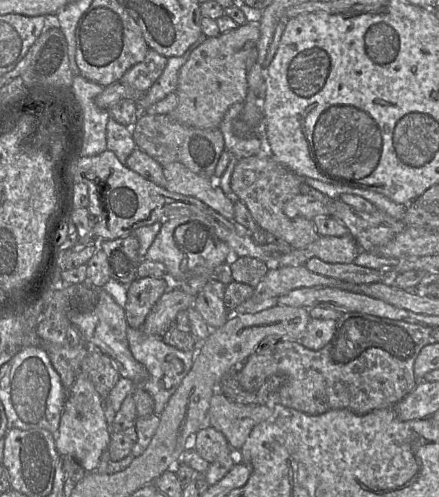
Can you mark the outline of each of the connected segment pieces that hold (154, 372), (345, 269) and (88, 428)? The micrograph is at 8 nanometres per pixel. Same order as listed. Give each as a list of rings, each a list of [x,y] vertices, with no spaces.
[[[128,327],[127,340],[133,358],[145,367],[148,374],[144,382],[135,386],[141,387],[151,395],[154,401],[153,414],[151,415],[159,416],[175,389],[190,371],[196,351],[180,351],[165,344],[161,336],[144,334],[141,328],[135,329]]]
[[[311,257],[307,260],[304,266],[312,273],[357,285],[379,282],[392,284],[393,280],[399,275],[399,273],[394,270],[376,270],[354,263],[332,264],[321,261],[315,257]]]
[[[79,373],[75,383],[66,392],[63,411],[55,436],[55,448],[60,456],[69,456],[86,473],[91,473],[96,470],[100,456],[107,449],[109,440],[109,426],[103,414],[102,398],[87,375]]]

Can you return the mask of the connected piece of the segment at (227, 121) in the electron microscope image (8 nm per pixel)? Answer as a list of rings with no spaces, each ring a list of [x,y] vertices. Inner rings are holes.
[[[241,103],[235,104],[232,107],[230,107],[230,109],[225,114],[219,126],[219,130],[221,131],[223,135],[223,139],[224,139],[224,151],[226,150],[232,153],[233,157],[228,165],[228,168],[226,169],[226,172],[224,173],[221,179],[218,179],[216,181],[215,185],[221,185],[223,193],[232,198],[234,198],[234,196],[231,189],[231,175],[233,173],[236,163],[240,159],[250,157],[250,156],[258,156],[258,157],[272,156],[272,153],[266,138],[266,125],[264,123],[264,116],[263,116],[263,122],[260,123],[260,125],[253,131],[252,134],[245,137],[241,137],[235,134],[234,124],[235,124],[235,120],[238,118],[241,112],[241,109],[242,109]]]

